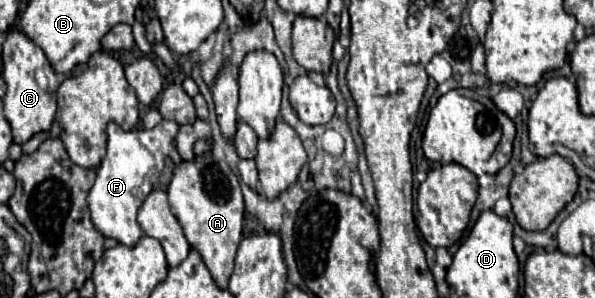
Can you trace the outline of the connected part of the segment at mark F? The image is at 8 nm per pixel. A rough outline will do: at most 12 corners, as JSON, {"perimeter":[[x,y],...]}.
{"perimeter":[[108,124],[92,224],[130,248],[178,128]]}

